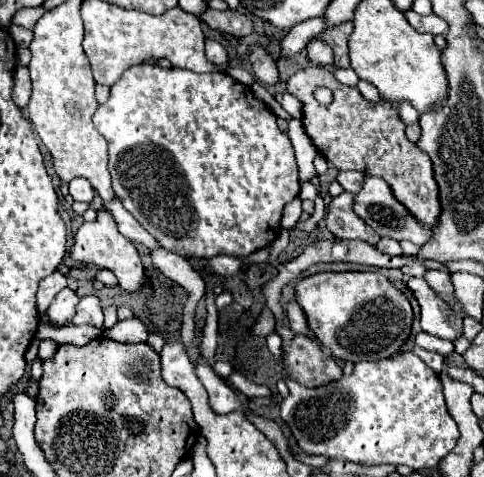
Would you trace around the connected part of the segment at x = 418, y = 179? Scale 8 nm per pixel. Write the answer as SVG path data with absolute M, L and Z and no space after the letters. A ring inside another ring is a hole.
M311 66L295 72L295 76L287 82L287 90L303 102L303 126L319 152L337 170L361 170L367 176L387 180L397 200L405 204L419 222L433 228L441 208L431 160L405 138L405 124L389 102L367 102L357 88L343 86L325 66ZM317 86L327 86L333 90L335 100L327 108L317 104L313 98L313 90Z

